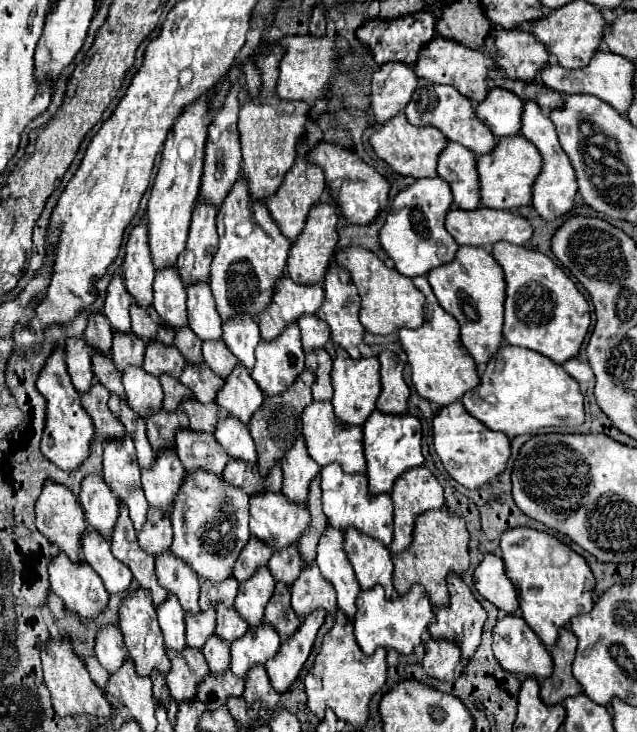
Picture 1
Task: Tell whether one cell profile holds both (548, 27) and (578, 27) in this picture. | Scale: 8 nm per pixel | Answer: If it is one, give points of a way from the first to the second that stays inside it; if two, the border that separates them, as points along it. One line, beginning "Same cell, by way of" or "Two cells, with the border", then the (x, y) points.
Same cell, by way of (563, 33)

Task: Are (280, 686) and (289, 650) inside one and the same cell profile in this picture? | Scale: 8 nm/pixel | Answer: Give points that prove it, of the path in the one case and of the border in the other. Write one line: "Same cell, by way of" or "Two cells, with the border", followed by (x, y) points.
Same cell, by way of (280, 679)

